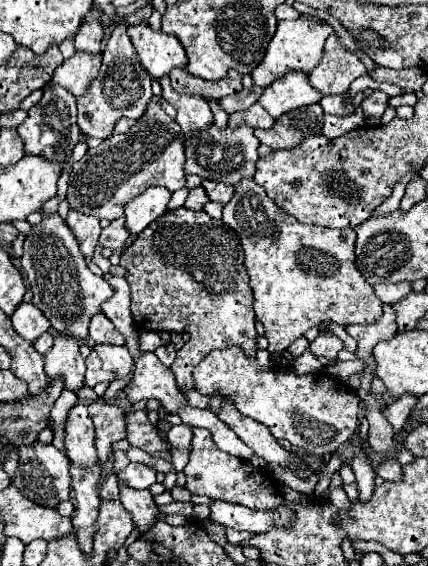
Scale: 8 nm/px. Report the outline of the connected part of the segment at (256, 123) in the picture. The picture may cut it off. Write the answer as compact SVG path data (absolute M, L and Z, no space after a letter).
M252 104L252 108L248 108L244 112L236 112L236 116L228 118L228 126L232 130L238 128L240 124L270 130L274 126L274 120L272 120L272 116L268 116L268 112L264 112L264 108L260 108L260 104Z

